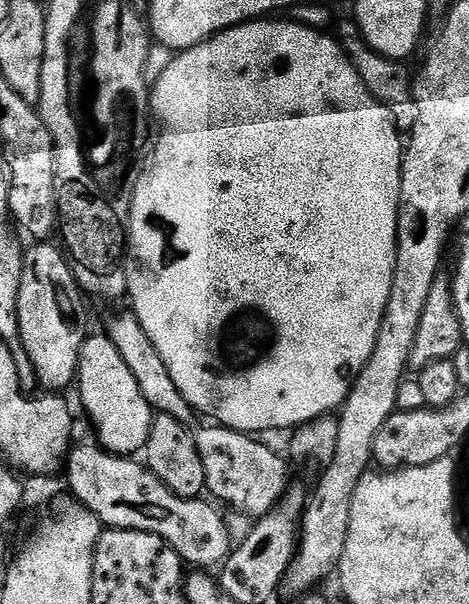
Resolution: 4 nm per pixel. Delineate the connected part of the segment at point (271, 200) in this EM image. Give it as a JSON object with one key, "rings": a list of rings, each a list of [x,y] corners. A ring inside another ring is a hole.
{"rings":[[[253,20],[241,22],[238,26],[232,26],[223,30],[221,34],[215,34],[202,44],[194,48],[177,53],[172,63],[162,72],[156,85],[150,90],[150,110],[160,121],[160,135],[155,135],[154,145],[150,150],[144,171],[140,174],[138,184],[134,188],[132,207],[128,217],[128,240],[126,243],[126,257],[124,271],[128,281],[127,297],[132,298],[131,313],[146,328],[146,336],[154,340],[154,348],[158,348],[158,356],[166,360],[166,368],[170,372],[170,380],[182,392],[182,396],[188,401],[193,411],[209,414],[213,423],[228,426],[232,430],[239,430],[241,434],[253,436],[263,435],[263,430],[285,430],[291,432],[297,426],[306,424],[323,414],[331,414],[339,411],[344,401],[348,399],[348,393],[356,382],[356,377],[366,368],[370,356],[374,352],[374,344],[378,340],[378,332],[382,324],[382,316],[386,312],[386,304],[390,300],[390,288],[392,277],[396,267],[396,225],[398,224],[398,212],[400,211],[400,168],[404,165],[405,147],[402,145],[401,131],[397,130],[392,112],[377,100],[372,91],[366,88],[366,84],[358,76],[358,72],[352,67],[352,60],[344,53],[344,47],[340,45],[331,33],[311,30],[297,22],[285,20],[285,22],[268,22],[272,20]]]}

